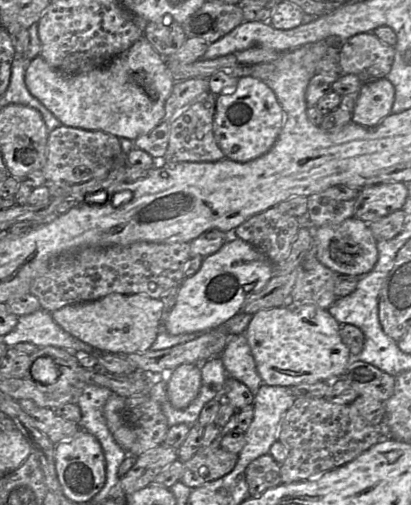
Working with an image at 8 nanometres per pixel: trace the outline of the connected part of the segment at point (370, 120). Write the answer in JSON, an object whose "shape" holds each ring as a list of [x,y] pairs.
{"shape":[[[387,78],[365,82],[360,98],[352,113],[352,122],[364,127],[374,127],[391,114],[395,89]]]}

